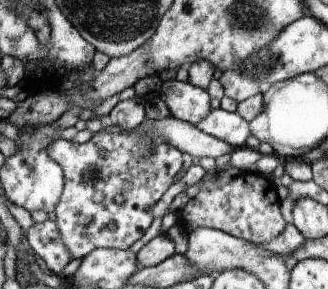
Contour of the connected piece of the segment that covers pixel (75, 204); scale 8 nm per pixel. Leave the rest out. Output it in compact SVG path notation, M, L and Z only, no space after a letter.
M106 123L89 142L83 144L54 138L48 152L64 172L64 189L55 206L56 223L61 240L71 256L71 260L86 257L99 247L127 250L145 234L153 224L151 208L173 184L175 174L181 170L181 151L169 146L161 138L156 140L146 136L143 129L120 131L117 126Z

